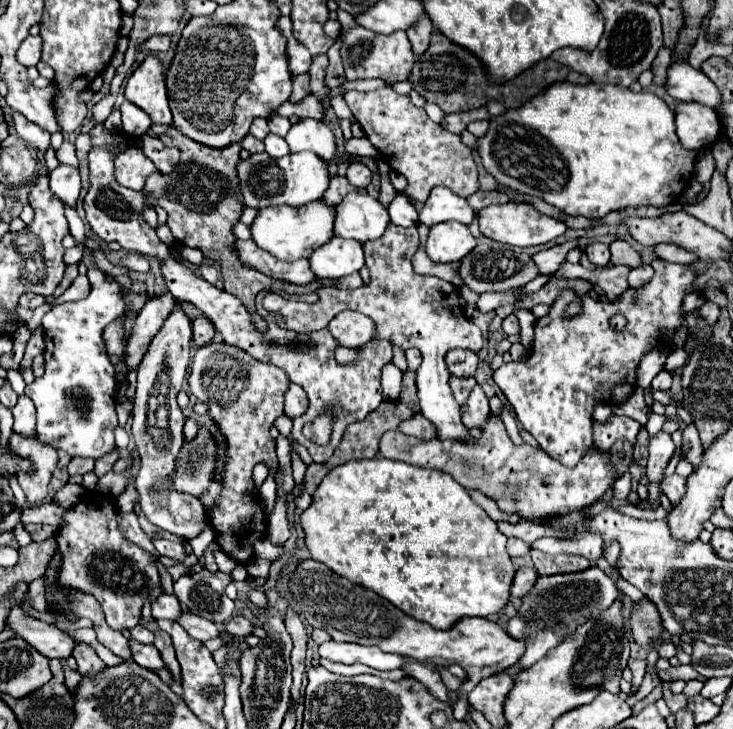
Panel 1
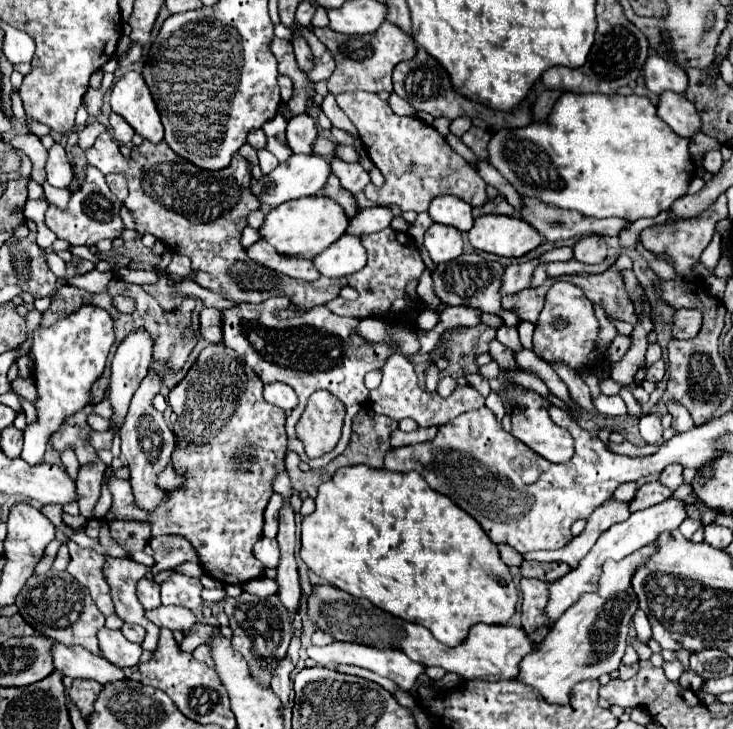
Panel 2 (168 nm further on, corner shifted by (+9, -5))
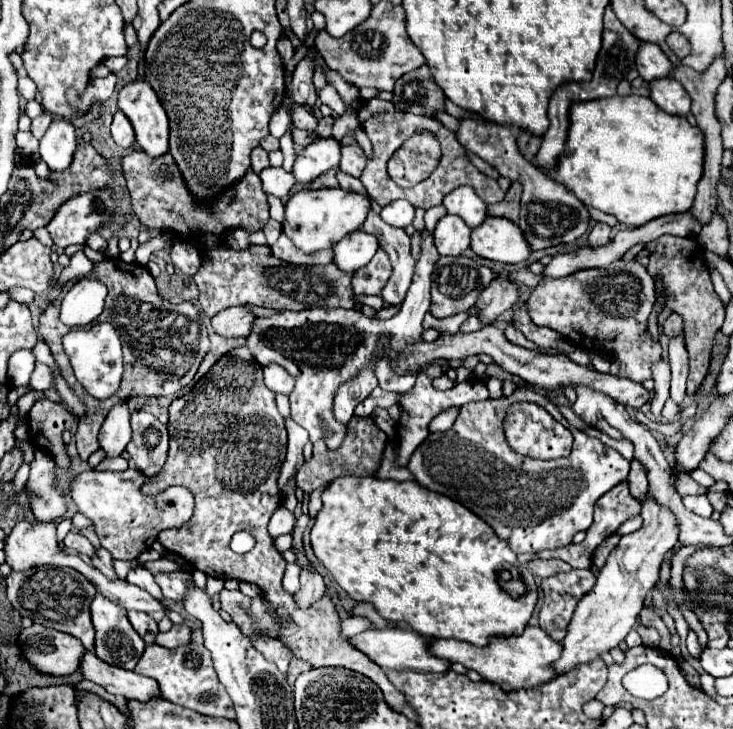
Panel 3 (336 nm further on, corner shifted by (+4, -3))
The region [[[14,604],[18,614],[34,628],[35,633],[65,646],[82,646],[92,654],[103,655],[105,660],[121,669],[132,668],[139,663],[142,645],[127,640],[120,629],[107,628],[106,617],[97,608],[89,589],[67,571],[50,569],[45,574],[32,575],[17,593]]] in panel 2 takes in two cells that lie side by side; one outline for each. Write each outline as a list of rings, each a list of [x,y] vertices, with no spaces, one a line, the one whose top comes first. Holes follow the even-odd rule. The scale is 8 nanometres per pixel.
[[[50,569],[45,574],[32,575],[17,593],[14,604],[18,614],[34,628],[35,633],[65,646],[82,646],[92,654],[101,655],[97,631],[105,626],[106,617],[97,608],[89,589],[69,572]]]
[[[107,626],[97,631],[99,648],[103,658],[119,668],[137,666],[141,658],[142,645],[137,645],[122,634],[120,629],[111,629]]]

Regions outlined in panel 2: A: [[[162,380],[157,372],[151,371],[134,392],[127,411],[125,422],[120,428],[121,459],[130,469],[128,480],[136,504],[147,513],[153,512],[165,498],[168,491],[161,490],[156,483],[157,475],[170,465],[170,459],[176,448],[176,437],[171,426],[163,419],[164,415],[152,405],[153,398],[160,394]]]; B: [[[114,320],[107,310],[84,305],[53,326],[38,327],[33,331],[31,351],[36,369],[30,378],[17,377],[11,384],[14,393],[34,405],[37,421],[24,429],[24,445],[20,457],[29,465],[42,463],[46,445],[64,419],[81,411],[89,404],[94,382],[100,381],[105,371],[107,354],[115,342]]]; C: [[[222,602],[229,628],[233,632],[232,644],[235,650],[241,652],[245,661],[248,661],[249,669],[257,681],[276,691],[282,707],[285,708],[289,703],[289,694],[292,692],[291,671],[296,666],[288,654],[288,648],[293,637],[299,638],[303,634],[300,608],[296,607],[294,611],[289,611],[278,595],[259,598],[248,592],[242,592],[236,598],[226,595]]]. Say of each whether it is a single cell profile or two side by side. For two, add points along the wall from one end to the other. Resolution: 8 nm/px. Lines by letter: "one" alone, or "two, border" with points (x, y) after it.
A: one
B: two, border (33, 376), (36, 387), (34, 404)
C: two, border (287, 652), (279, 661), (279, 664), (272, 670), (270, 685)

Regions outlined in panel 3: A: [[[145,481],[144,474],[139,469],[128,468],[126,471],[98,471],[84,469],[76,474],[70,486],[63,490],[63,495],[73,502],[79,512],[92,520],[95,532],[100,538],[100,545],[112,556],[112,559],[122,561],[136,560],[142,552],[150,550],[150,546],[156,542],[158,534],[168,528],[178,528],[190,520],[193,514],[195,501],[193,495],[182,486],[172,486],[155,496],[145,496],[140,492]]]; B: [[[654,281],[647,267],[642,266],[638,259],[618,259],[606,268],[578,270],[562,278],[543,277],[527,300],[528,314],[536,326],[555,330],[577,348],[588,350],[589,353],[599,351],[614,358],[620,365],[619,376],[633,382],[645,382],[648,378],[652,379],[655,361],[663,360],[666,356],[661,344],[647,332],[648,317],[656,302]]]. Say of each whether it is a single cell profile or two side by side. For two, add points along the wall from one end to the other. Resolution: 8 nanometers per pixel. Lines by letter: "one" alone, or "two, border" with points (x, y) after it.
A: one
B: one

